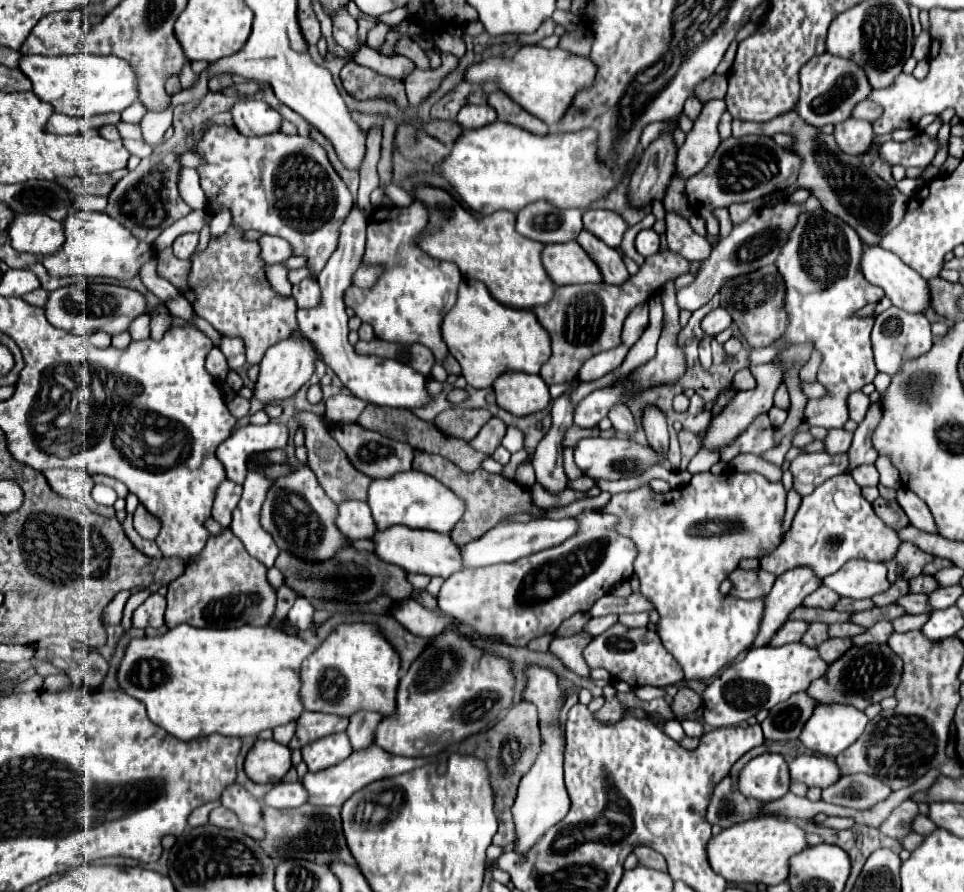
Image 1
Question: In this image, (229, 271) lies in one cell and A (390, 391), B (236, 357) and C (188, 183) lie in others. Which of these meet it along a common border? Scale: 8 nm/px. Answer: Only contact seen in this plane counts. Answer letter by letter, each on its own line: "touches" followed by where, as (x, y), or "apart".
A: touches (296, 318)
B: touches (243, 342)
C: apart

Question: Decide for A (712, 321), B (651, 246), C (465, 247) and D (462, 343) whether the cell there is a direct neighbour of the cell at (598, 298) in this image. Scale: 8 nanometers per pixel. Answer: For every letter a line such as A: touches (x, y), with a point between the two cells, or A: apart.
A: apart
B: touches (652, 254)
C: touches (548, 300)
D: touches (548, 338)

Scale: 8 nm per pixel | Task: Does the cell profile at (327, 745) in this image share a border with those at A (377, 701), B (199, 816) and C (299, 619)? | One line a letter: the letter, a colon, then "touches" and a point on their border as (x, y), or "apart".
A: apart
B: apart
C: apart

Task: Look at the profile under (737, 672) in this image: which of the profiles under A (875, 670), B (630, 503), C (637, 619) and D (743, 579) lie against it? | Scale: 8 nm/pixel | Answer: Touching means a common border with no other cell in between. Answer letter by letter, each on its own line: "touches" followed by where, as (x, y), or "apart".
A: touches (818, 677)
B: touches (720, 670)
C: apart
D: apart

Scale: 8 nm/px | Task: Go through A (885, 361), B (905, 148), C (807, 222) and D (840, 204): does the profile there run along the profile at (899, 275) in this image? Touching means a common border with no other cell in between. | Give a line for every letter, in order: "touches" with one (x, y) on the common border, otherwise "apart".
A: touches (907, 311)
B: apart
C: touches (865, 277)
D: touches (871, 245)

